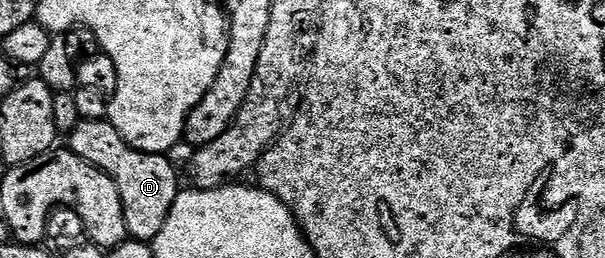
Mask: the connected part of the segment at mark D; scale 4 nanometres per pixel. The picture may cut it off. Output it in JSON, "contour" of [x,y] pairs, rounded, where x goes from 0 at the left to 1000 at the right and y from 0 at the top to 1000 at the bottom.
{"contour":[[[175,457],[134,461],[119,523],[111,531],[109,558],[122,597],[129,597],[129,612],[169,659],[183,690],[188,721],[195,721],[195,752],[202,752],[213,919],[233,938],[258,930],[268,876],[274,876],[274,845],[288,798],[291,756],[301,740],[301,713],[291,686],[291,651],[278,624],[279,609],[248,597],[215,566]]]}

